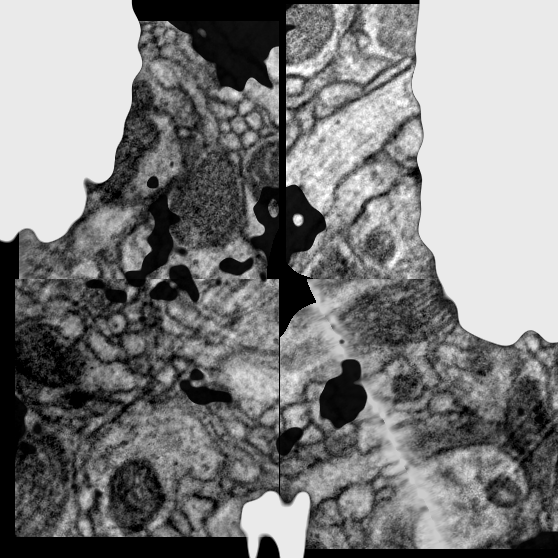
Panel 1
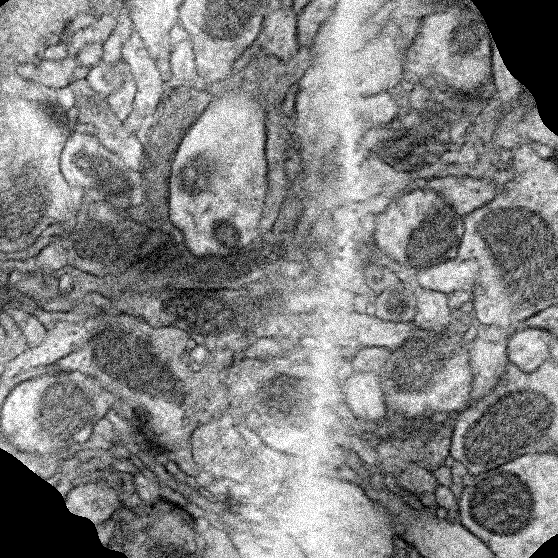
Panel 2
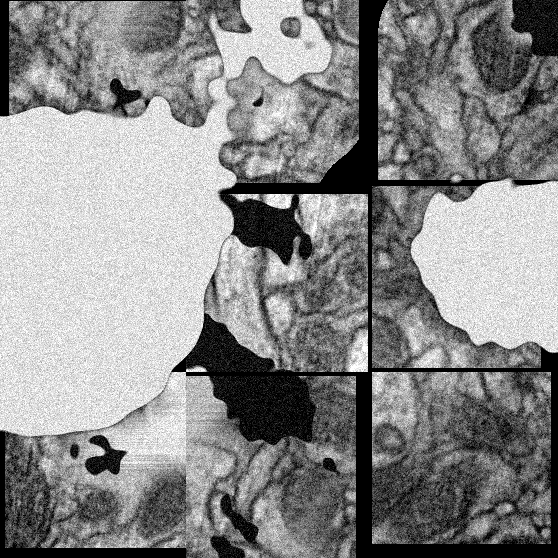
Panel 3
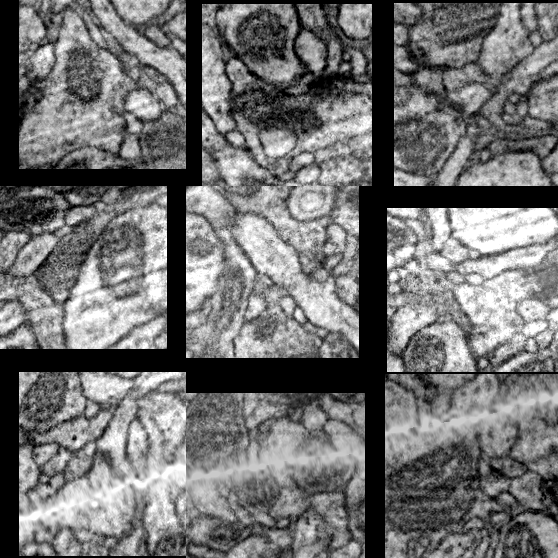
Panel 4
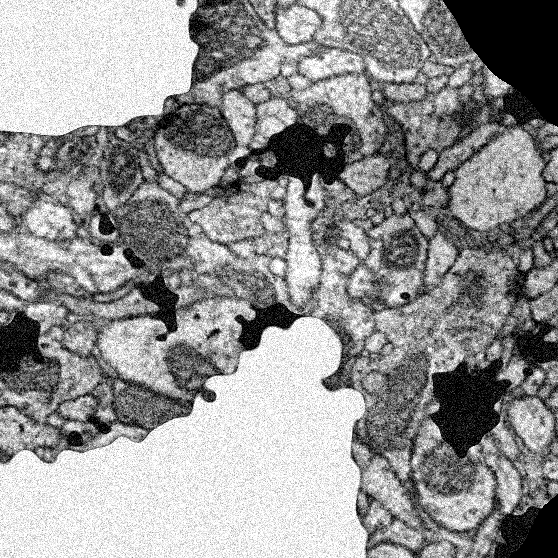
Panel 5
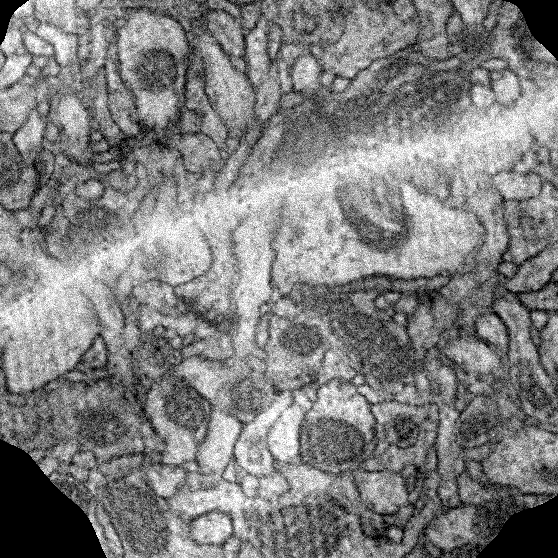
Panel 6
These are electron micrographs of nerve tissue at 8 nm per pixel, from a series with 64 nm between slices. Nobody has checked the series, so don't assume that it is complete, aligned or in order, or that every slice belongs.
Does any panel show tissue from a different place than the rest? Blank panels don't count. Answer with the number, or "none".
none

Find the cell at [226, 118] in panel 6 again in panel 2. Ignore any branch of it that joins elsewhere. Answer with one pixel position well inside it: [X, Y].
[67, 336]

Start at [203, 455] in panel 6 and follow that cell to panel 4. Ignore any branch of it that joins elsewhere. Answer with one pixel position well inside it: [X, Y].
[272, 256]

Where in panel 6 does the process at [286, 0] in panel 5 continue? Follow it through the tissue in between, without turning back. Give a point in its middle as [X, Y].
[232, 548]

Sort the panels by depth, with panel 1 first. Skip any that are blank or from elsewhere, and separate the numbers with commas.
1, 3, 2, 5, 4, 6

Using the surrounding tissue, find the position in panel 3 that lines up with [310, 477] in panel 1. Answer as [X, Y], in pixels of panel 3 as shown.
[435, 126]

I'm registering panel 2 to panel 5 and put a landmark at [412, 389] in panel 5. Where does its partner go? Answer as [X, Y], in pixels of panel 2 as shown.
[149, 384]

